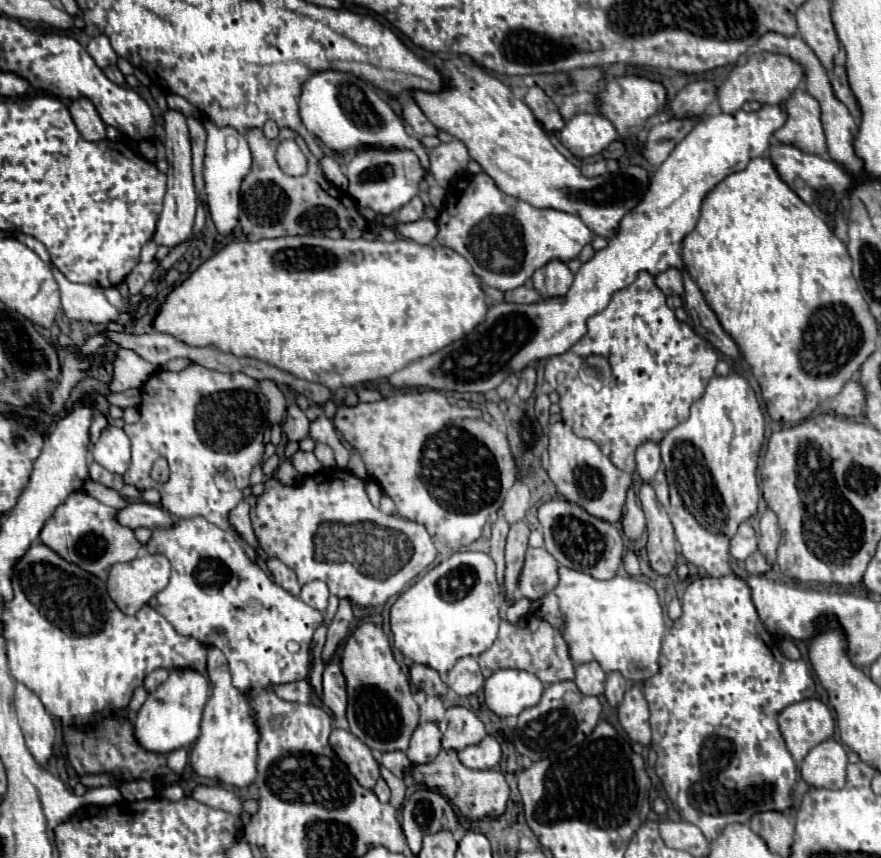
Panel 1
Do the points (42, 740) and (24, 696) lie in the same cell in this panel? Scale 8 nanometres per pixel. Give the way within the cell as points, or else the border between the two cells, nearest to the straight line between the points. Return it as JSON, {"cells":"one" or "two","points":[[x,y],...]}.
{"cells":"one","points":[[36,723]]}

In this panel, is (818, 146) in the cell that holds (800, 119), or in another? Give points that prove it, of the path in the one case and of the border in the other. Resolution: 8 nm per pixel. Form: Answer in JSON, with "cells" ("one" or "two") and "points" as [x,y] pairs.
{"cells":"one","points":[[811,138]]}

